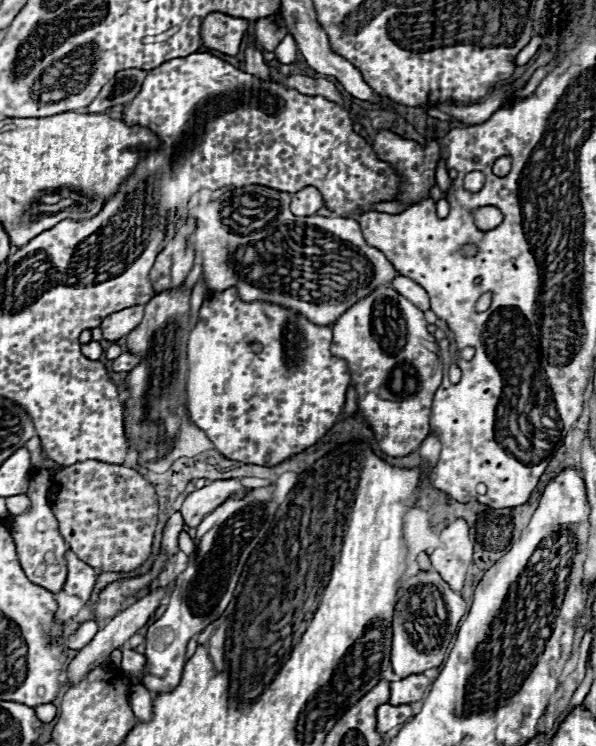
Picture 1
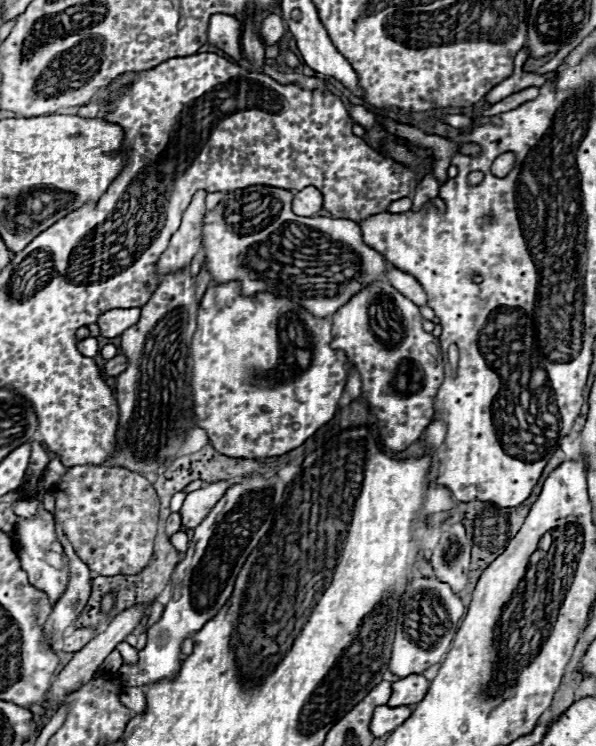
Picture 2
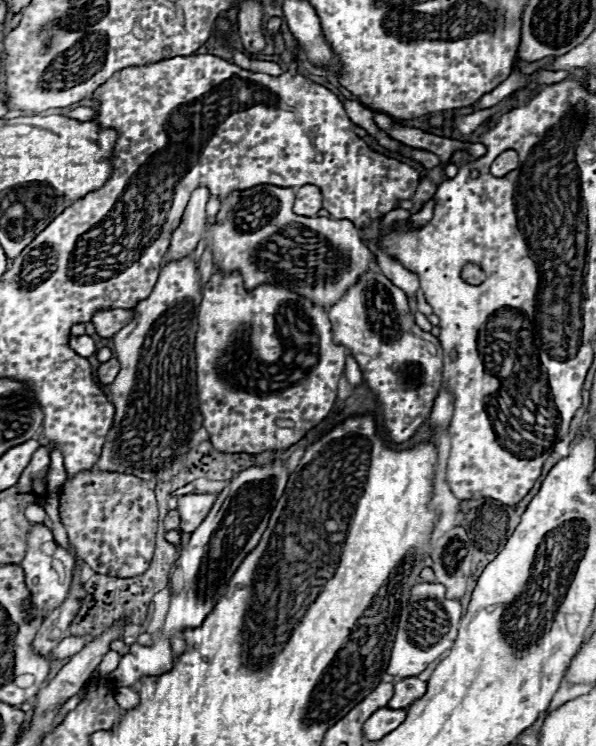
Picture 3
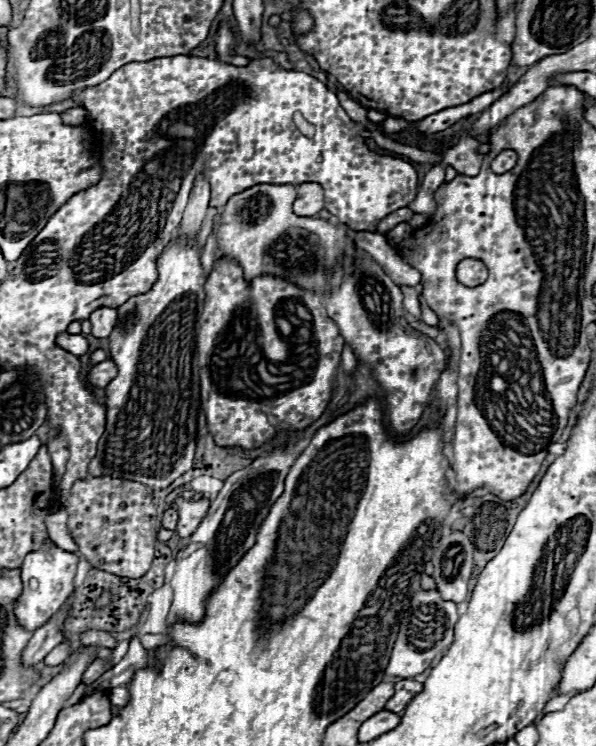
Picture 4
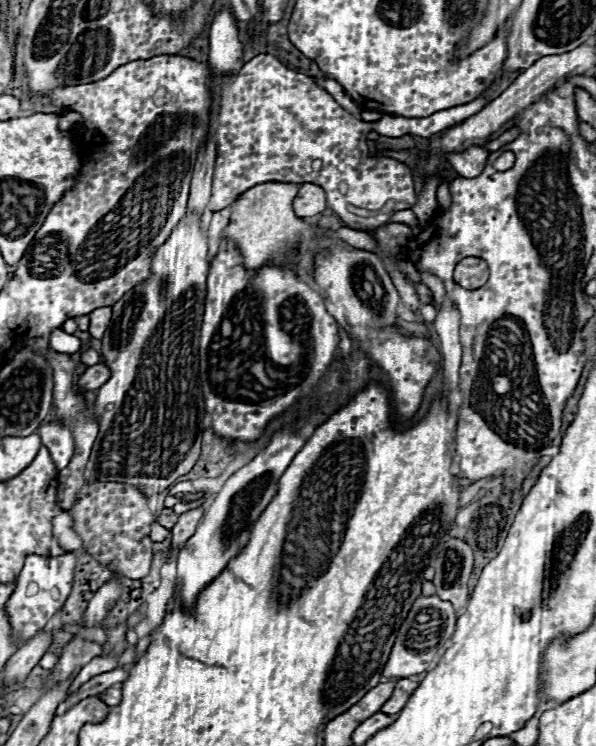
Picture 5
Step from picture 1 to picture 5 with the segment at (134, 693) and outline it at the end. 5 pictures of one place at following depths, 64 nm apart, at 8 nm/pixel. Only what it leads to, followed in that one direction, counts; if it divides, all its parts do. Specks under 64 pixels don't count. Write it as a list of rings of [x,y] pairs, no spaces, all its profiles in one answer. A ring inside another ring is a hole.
[[[112,686],[108,690],[104,690],[102,694],[98,694],[100,700],[104,700],[108,706],[116,706],[120,704],[120,686]]]

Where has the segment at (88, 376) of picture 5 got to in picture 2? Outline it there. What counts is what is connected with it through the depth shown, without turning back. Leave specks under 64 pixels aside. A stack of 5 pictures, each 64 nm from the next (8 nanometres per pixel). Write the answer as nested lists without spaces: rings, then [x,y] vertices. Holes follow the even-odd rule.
[[[118,354],[116,358],[112,358],[112,360],[108,360],[108,362],[104,364],[104,374],[106,374],[106,376],[118,376],[120,372],[124,372],[126,366],[128,366],[126,356]]]

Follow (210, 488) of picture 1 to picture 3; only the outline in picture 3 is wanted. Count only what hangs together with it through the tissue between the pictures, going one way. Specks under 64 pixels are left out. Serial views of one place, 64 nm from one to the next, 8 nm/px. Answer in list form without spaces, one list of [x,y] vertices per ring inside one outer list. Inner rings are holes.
[[[216,492],[180,496],[180,500],[178,500],[178,512],[182,518],[180,530],[182,532],[194,532],[196,526],[200,526],[200,520],[204,520],[204,516],[208,516],[216,496],[218,496]]]

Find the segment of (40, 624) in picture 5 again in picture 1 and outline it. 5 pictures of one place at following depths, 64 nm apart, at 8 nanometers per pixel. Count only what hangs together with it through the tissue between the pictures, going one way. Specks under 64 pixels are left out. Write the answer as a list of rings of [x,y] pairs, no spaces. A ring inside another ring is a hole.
[[[46,468],[42,470],[36,470],[32,480],[30,480],[30,488],[26,492],[26,496],[30,498],[30,508],[24,510],[22,514],[16,514],[12,518],[12,524],[10,524],[10,532],[12,532],[12,538],[16,542],[16,552],[18,552],[18,560],[26,572],[26,576],[58,594],[66,582],[66,560],[64,560],[64,554],[68,550],[64,538],[60,536],[58,532],[58,522],[50,510],[50,504],[48,504],[48,488],[50,488],[50,472]]]

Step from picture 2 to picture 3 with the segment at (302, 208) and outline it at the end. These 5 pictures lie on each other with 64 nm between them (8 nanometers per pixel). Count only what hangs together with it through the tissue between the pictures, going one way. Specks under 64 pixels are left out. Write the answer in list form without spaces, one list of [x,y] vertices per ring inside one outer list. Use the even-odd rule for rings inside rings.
[[[306,184],[296,190],[296,202],[294,202],[294,212],[298,216],[316,216],[318,210],[322,208],[322,194],[316,186]]]

